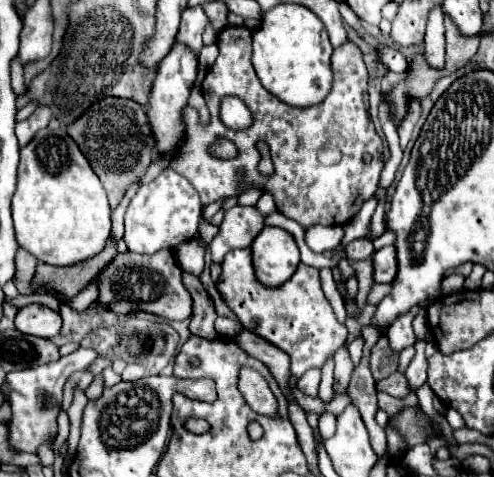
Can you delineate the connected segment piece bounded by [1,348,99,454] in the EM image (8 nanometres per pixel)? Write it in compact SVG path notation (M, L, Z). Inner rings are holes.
M79 348L79 350L63 356L59 362L49 362L41 368L7 374L7 380L5 380L5 386L1 388L1 392L5 394L5 398L13 410L11 418L7 420L7 430L9 430L9 446L15 452L37 454L43 444L53 448L55 438L57 438L57 414L59 414L59 406L63 402L63 384L67 382L67 376L71 372L87 368L89 364L93 364L93 360L97 356L99 354L91 348Z

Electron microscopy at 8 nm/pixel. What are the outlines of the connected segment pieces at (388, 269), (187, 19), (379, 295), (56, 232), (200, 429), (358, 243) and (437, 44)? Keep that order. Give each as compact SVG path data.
M383 246L373 256L375 282L393 282L397 276L397 250L395 246Z
M195 6L195 8L187 8L181 14L181 28L177 34L177 40L187 44L189 48L193 48L193 52L201 52L203 48L203 32L205 26L209 24L209 18L203 10L203 6Z
M376 283L367 297L367 304L378 305L379 302L390 293L391 284Z
M43 128L35 134L35 138L27 146L19 148L19 156L21 160L17 170L17 188L11 202L17 242L27 252L31 252L37 260L55 266L75 264L101 252L111 232L111 218L109 218L111 210L109 210L107 194L97 174L93 172L93 168L89 168L89 162L77 148L75 140L63 128L61 130Z
M189 418L189 420L185 422L185 426L187 426L187 430L191 430L193 434L205 434L205 432L211 430L211 426L209 426L204 419L200 418Z
M357 238L357 240L353 240L353 242L347 244L345 252L347 252L347 258L353 258L353 260L367 258L367 256L371 256L375 252L373 240L371 238Z
M439 6L433 8L433 12L429 14L423 52L431 68L443 70L445 66L445 24L443 24L443 12Z

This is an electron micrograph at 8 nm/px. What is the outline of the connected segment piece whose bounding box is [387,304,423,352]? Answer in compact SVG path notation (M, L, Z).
M415 304L409 312L405 314L399 314L395 318L395 322L391 324L389 332L387 332L387 338L389 338L389 344L393 350L401 352L403 348L411 346L415 342L415 334L413 334L413 318L423 310L423 306Z

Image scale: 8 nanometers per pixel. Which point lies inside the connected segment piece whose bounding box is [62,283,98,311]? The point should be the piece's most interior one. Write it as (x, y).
(83, 300)

